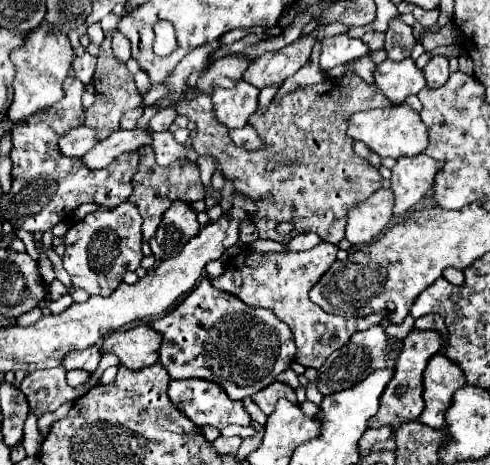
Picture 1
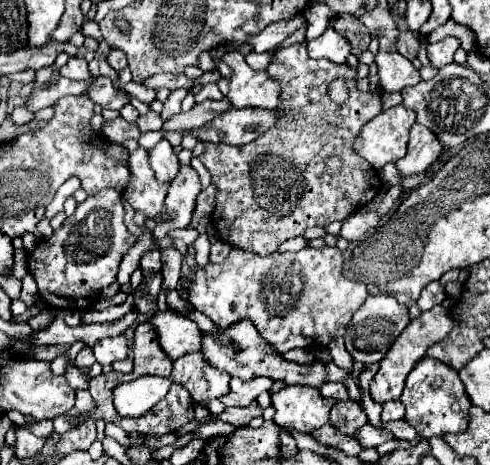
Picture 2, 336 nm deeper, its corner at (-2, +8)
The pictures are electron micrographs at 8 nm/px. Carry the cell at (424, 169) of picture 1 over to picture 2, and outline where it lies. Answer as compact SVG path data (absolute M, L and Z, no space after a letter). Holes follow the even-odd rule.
M414 124L410 128L410 142L408 142L408 152L402 160L396 162L396 168L400 170L402 178L416 176L428 170L438 156L442 154L442 144L438 138L422 124Z

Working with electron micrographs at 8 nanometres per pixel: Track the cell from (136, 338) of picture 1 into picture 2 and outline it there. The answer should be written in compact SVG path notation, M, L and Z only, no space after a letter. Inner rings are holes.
M160 310L148 316L146 322L154 326L158 334L158 342L172 362L184 356L186 352L200 350L200 330L196 322L192 322L190 318L170 310Z

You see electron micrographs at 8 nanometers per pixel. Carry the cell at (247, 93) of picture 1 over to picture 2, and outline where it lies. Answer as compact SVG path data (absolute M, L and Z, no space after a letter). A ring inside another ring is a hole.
M230 50L222 58L230 68L230 92L226 98L234 108L268 108L278 106L280 86L264 70L252 70L238 50Z

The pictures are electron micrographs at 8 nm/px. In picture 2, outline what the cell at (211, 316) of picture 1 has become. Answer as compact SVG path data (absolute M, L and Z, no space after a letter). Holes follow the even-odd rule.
M242 320L238 324L232 324L230 328L218 328L214 334L204 332L202 334L202 354L206 362L210 362L214 368L220 368L228 372L230 376L238 376L240 380L252 380L258 376L268 376L272 380L284 380L286 384L302 384L302 386L314 386L326 382L326 368L324 362L314 362L312 366L302 366L296 362L288 362L282 358L280 352L274 352L268 348L266 340L262 340L262 334L258 328L254 328L252 320Z

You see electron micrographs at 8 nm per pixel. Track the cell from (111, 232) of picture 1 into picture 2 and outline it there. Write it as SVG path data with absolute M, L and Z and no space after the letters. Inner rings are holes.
M104 188L78 204L76 212L38 246L28 252L28 270L38 282L40 298L54 308L90 310L102 288L116 282L118 266L124 254L136 244L136 236L128 232L124 222L122 192Z

